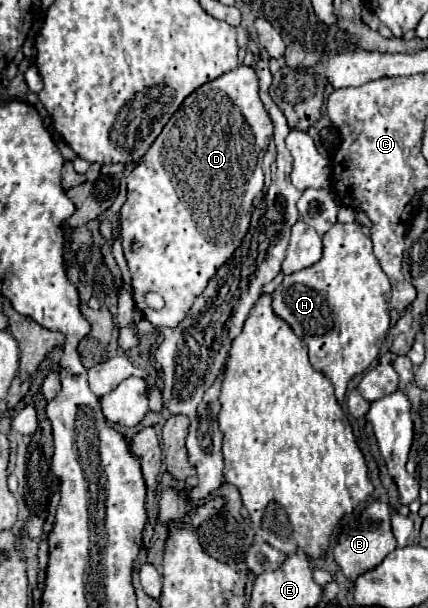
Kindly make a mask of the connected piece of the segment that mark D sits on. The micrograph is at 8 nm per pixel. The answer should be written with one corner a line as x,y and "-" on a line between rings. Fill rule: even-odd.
238,66
226,74
222,74
220,78
200,86
198,90
194,90
178,108
178,112
170,118
170,122
164,126
162,134
156,138
156,142
152,144
152,148
148,150
148,154
138,162
138,166
130,172
128,176
128,200
120,210
120,222
122,222
122,246
124,246
124,256
132,274
132,288
134,288
134,300
136,300
136,308
144,314
144,318
148,322
152,322
156,328
164,328
164,326
178,326
182,322
182,318
188,314
192,302
196,296
202,294
202,290
206,288
208,280
216,274
216,270
234,254
234,250
240,246
244,234
248,232
248,224
250,224
250,214
254,210
254,206
262,200
264,196
264,184
266,184
266,164
270,164
274,160
276,154
270,154
272,148
272,122
262,106
262,100
258,98
258,78
254,68
250,66
-
146,292
158,292
164,298
164,308
162,310
152,310
144,296

